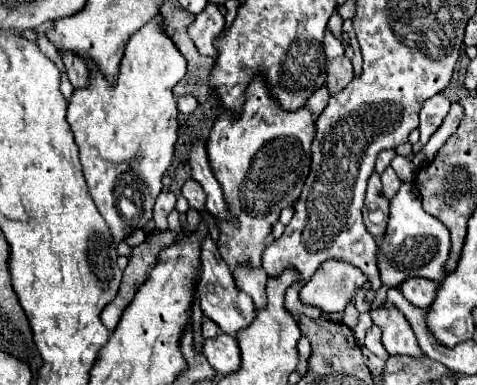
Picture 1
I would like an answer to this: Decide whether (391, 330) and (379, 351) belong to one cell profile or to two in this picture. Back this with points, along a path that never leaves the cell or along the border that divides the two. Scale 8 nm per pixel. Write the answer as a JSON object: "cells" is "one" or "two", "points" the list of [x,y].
{"cells":"two","points":[[374,324],[378,325],[378,327],[380,327],[380,329],[382,330],[382,343],[384,349],[386,349],[386,351],[389,353],[389,356]]}

